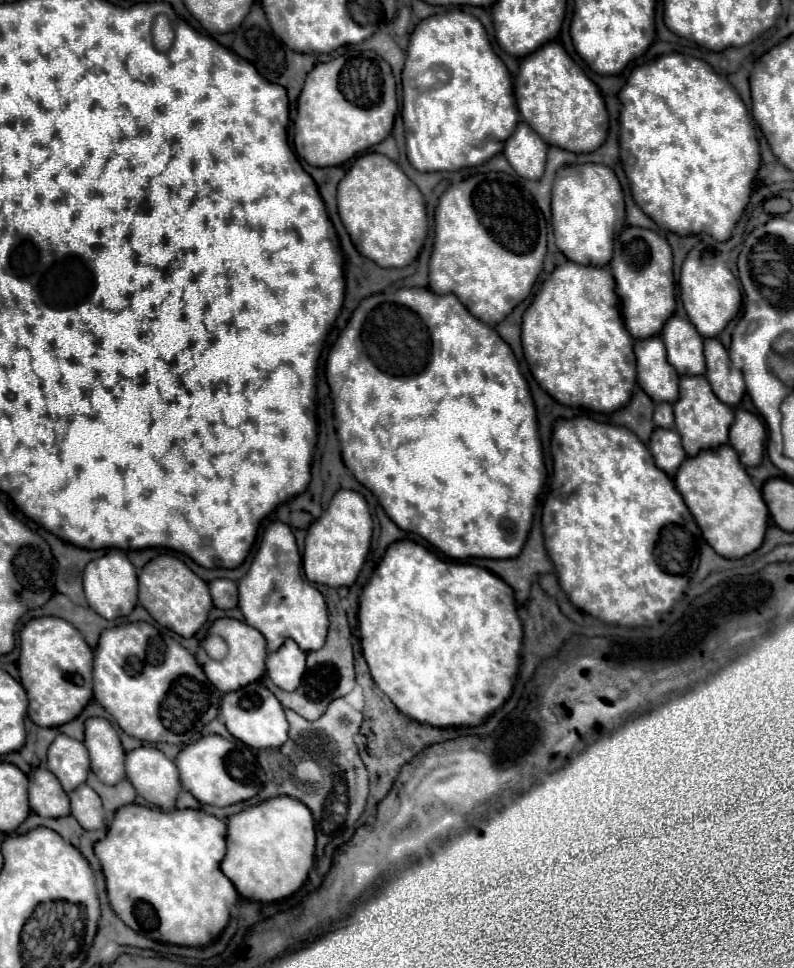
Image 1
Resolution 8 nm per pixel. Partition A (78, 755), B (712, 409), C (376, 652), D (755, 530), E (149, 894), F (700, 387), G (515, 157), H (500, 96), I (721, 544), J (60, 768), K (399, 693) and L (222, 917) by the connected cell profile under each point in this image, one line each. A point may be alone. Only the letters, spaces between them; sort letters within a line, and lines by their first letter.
A J
B F
C K
D I
E L
G
H

